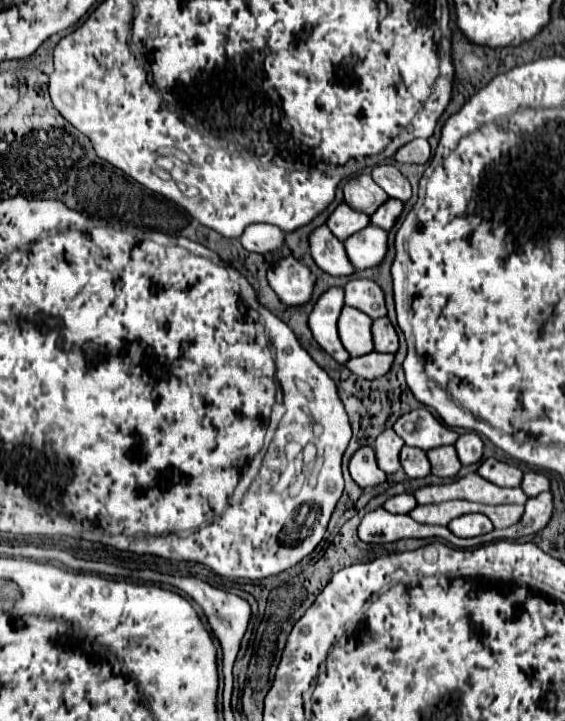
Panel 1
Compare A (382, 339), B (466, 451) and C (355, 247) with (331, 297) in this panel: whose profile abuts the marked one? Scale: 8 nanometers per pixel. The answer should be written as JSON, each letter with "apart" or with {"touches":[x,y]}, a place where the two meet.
{"A":"apart","B":"apart","C":"apart"}

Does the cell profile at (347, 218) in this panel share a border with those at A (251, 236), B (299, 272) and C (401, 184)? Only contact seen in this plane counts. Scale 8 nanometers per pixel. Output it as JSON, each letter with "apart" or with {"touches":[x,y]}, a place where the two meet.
{"A":"apart","B":"apart","C":"apart"}

